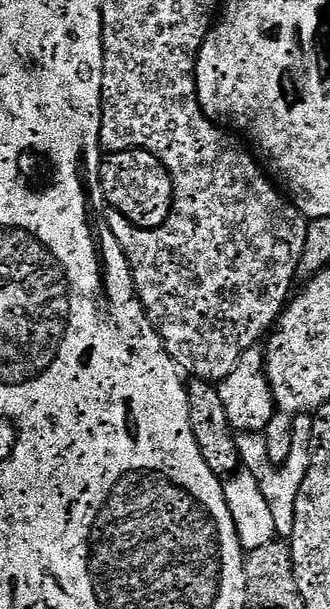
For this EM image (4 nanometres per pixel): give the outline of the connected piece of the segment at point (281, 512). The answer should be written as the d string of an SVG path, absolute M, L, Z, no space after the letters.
M304 415L294 419L291 425L292 444L289 456L283 465L276 466L270 462L270 454L266 437L262 433L238 433L236 444L242 467L253 474L258 480L258 486L265 496L265 502L272 511L275 534L278 539L289 540L293 534L293 517L296 513L297 494L300 493L301 484L308 473L309 462L311 461L311 440L312 440L312 415Z

